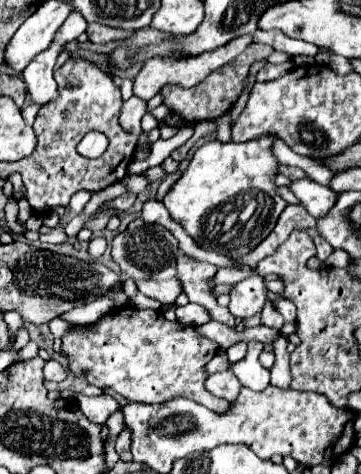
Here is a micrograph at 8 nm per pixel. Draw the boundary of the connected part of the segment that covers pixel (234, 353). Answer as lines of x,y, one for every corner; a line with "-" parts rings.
236,342
236,344
232,344
232,346
226,350
226,354
228,354
228,360
230,360
230,362
234,362
234,360
242,360
246,352
246,342

